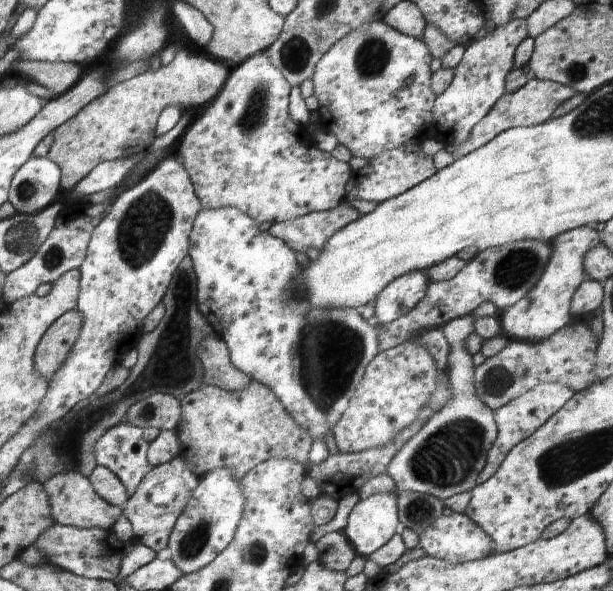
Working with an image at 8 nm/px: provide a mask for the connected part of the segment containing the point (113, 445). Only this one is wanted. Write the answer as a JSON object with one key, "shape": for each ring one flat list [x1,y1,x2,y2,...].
{"shape":[[126,419,119,422,117,426,109,428,93,446,96,464,109,468,124,484,129,497,137,490,143,476,151,470,152,466,147,462,148,450,149,443,145,442,145,438,143,438,143,428,129,424]]}

